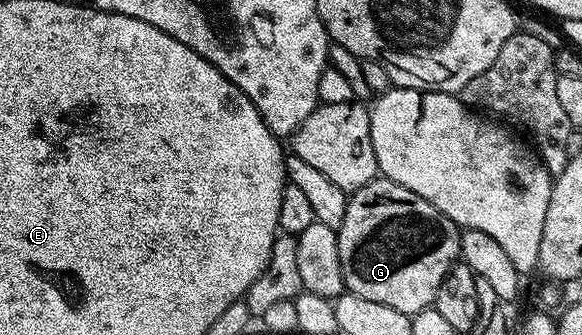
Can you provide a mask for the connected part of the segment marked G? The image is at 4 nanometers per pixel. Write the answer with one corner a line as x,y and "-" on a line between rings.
383,177
370,180
349,194
346,217
336,233
345,292
366,297
366,301
378,301
378,305
390,305
390,309
398,309
398,313
409,317
429,310
438,285
442,285
446,273
460,259
460,233
461,228
450,217
418,197
418,193

